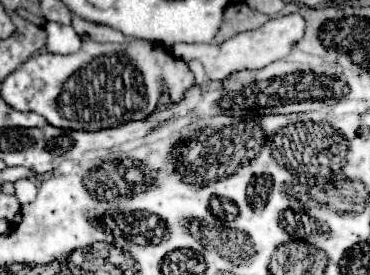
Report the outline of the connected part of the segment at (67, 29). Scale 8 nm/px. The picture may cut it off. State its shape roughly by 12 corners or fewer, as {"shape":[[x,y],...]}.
{"shape":[[46,22],[48,52],[70,54],[80,48],[72,26]]}

